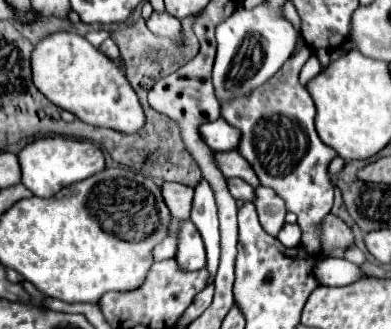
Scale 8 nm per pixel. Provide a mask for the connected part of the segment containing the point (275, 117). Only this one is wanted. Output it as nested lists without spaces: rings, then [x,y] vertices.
[[[309,47],[299,49],[273,79],[257,87],[249,97],[221,105],[221,117],[243,133],[237,151],[251,163],[261,185],[271,187],[285,201],[287,211],[299,217],[297,223],[305,233],[311,233],[333,207],[335,185],[329,177],[329,163],[337,155],[321,143],[313,123],[315,103],[297,81],[309,55]]]

